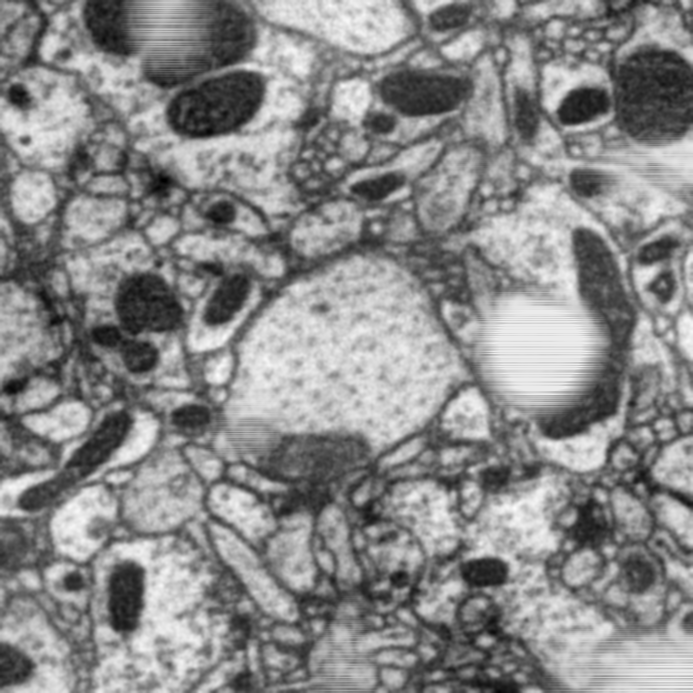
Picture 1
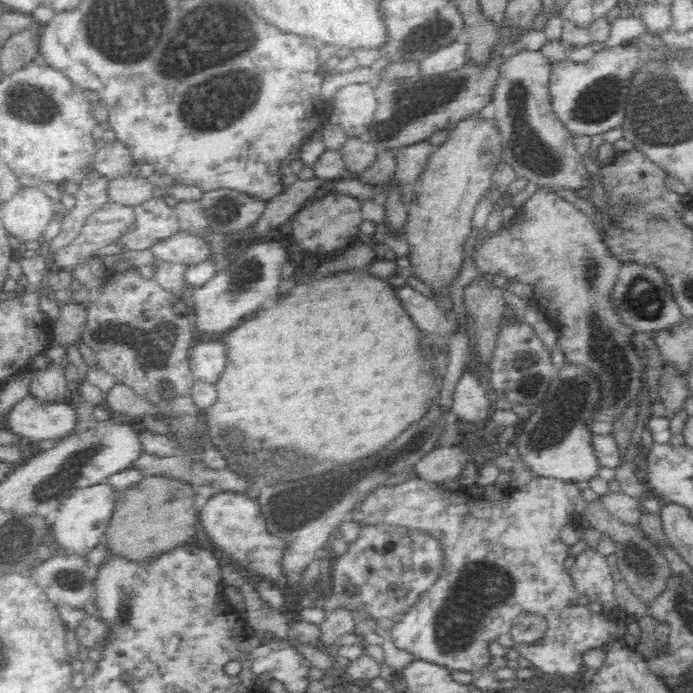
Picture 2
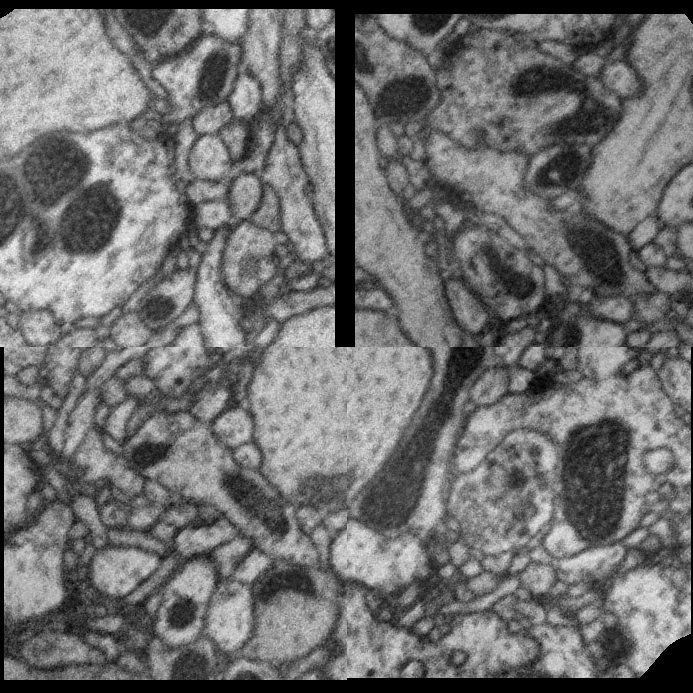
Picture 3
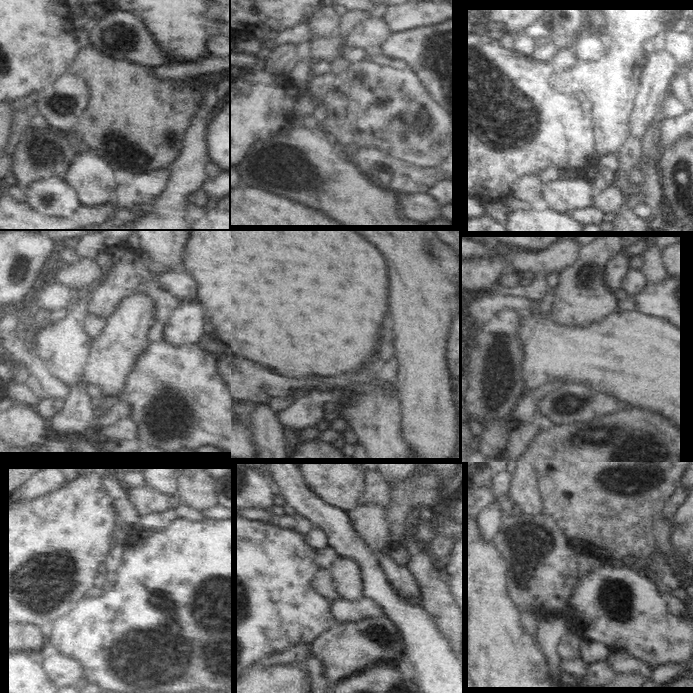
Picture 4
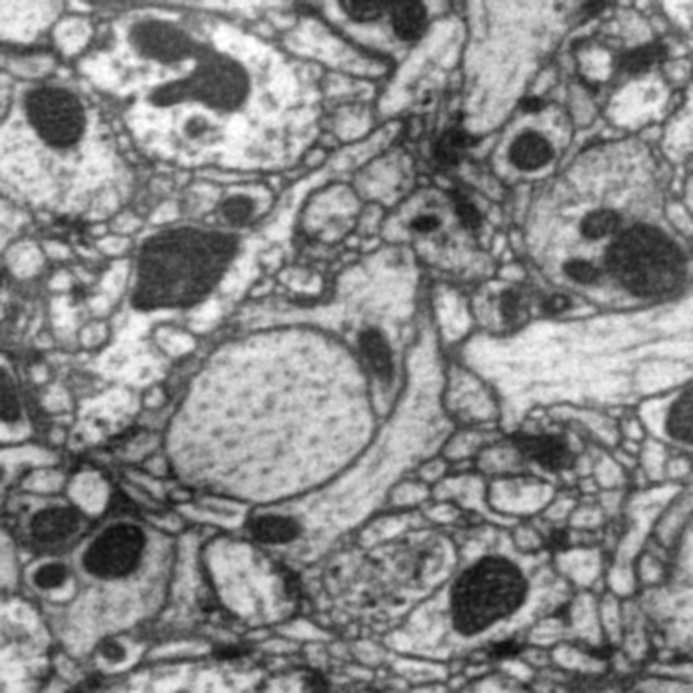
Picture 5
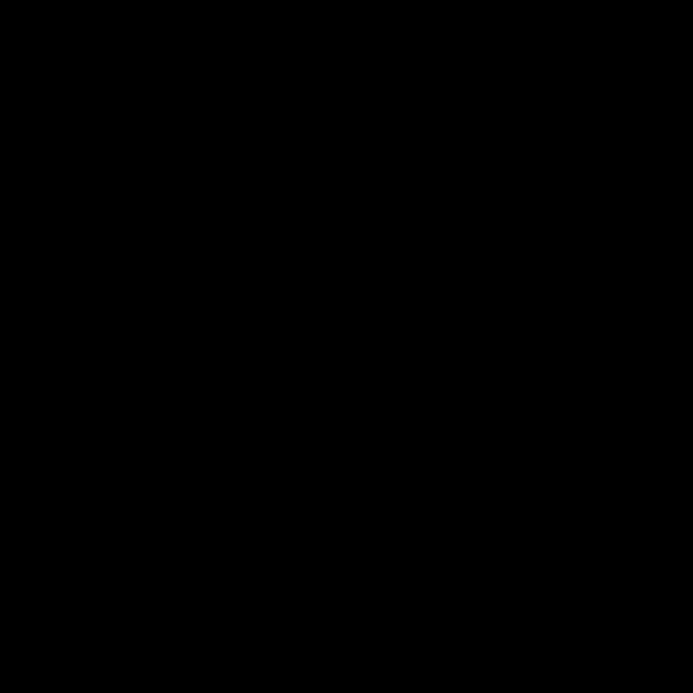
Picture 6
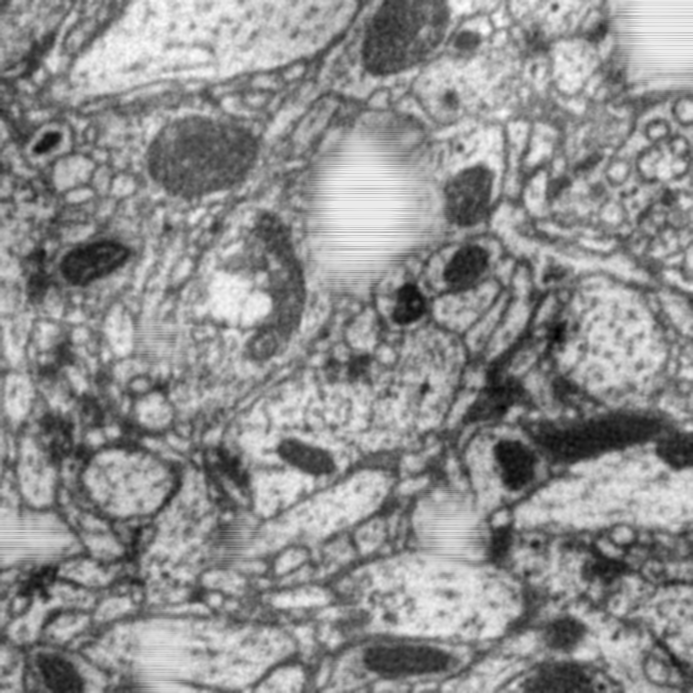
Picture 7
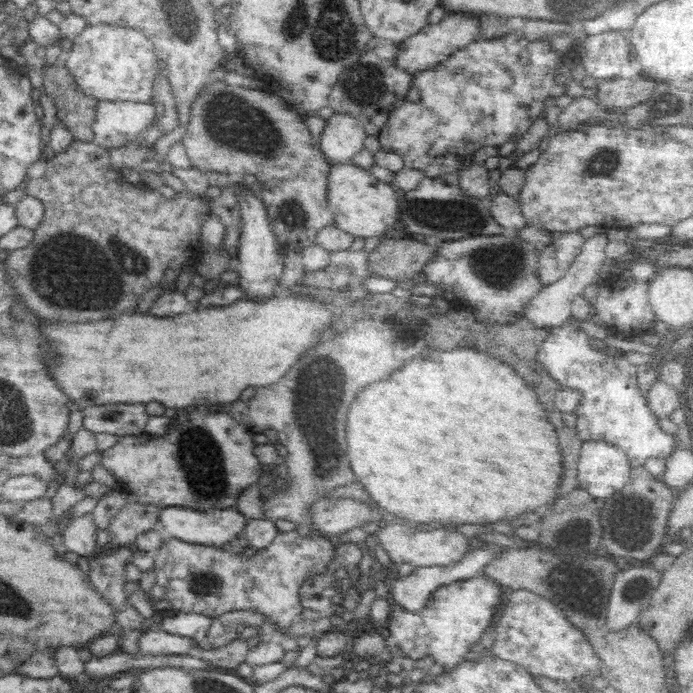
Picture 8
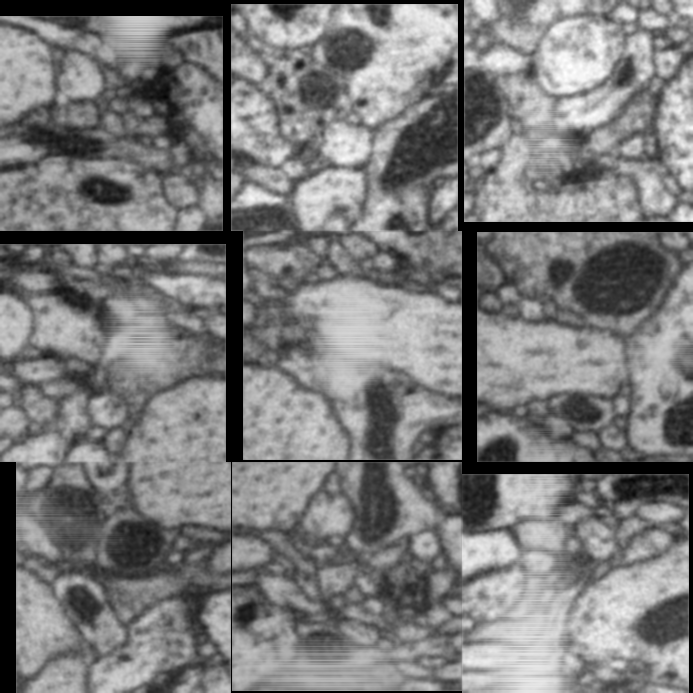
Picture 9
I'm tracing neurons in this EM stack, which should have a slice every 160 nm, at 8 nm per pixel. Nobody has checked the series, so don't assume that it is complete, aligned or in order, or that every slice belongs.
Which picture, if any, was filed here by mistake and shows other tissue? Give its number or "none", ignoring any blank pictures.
7

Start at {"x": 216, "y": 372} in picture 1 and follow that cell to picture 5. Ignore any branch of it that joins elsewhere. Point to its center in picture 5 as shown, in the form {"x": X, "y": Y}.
{"x": 171, "y": 341}

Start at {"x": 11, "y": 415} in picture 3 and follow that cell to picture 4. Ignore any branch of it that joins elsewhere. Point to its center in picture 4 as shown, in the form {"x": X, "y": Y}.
{"x": 21, "y": 426}

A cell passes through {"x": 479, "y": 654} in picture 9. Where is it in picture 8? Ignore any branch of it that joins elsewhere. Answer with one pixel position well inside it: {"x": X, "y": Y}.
{"x": 157, "y": 643}

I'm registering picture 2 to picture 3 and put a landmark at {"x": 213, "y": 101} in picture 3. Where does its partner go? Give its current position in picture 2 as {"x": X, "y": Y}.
{"x": 391, "y": 68}

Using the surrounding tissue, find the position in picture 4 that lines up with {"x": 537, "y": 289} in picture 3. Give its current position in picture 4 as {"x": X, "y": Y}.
{"x": 525, "y": 313}

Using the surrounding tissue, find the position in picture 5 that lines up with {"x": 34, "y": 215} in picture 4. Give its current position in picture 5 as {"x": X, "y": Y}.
{"x": 33, "y": 463}

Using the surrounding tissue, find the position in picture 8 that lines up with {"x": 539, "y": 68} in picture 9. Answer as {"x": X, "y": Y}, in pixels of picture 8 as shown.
{"x": 154, "y": 78}

